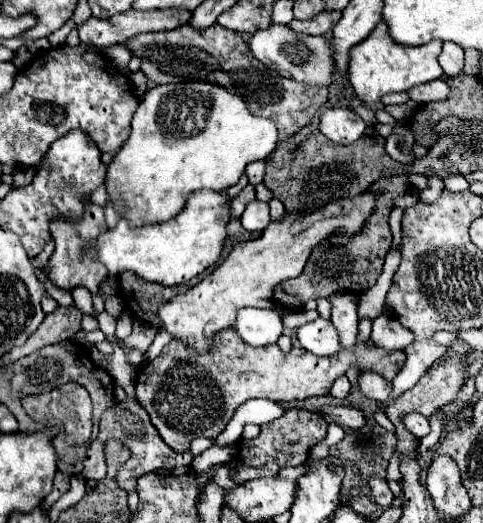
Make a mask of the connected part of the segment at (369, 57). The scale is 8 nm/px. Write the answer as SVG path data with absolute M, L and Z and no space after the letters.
M379 22L375 30L357 46L351 48L351 64L349 64L349 82L357 94L357 98L365 106L375 106L381 102L381 96L393 92L409 92L411 88L437 80L443 76L443 68L437 62L441 54L443 42L431 40L431 44L423 46L399 46L389 34L385 22Z

